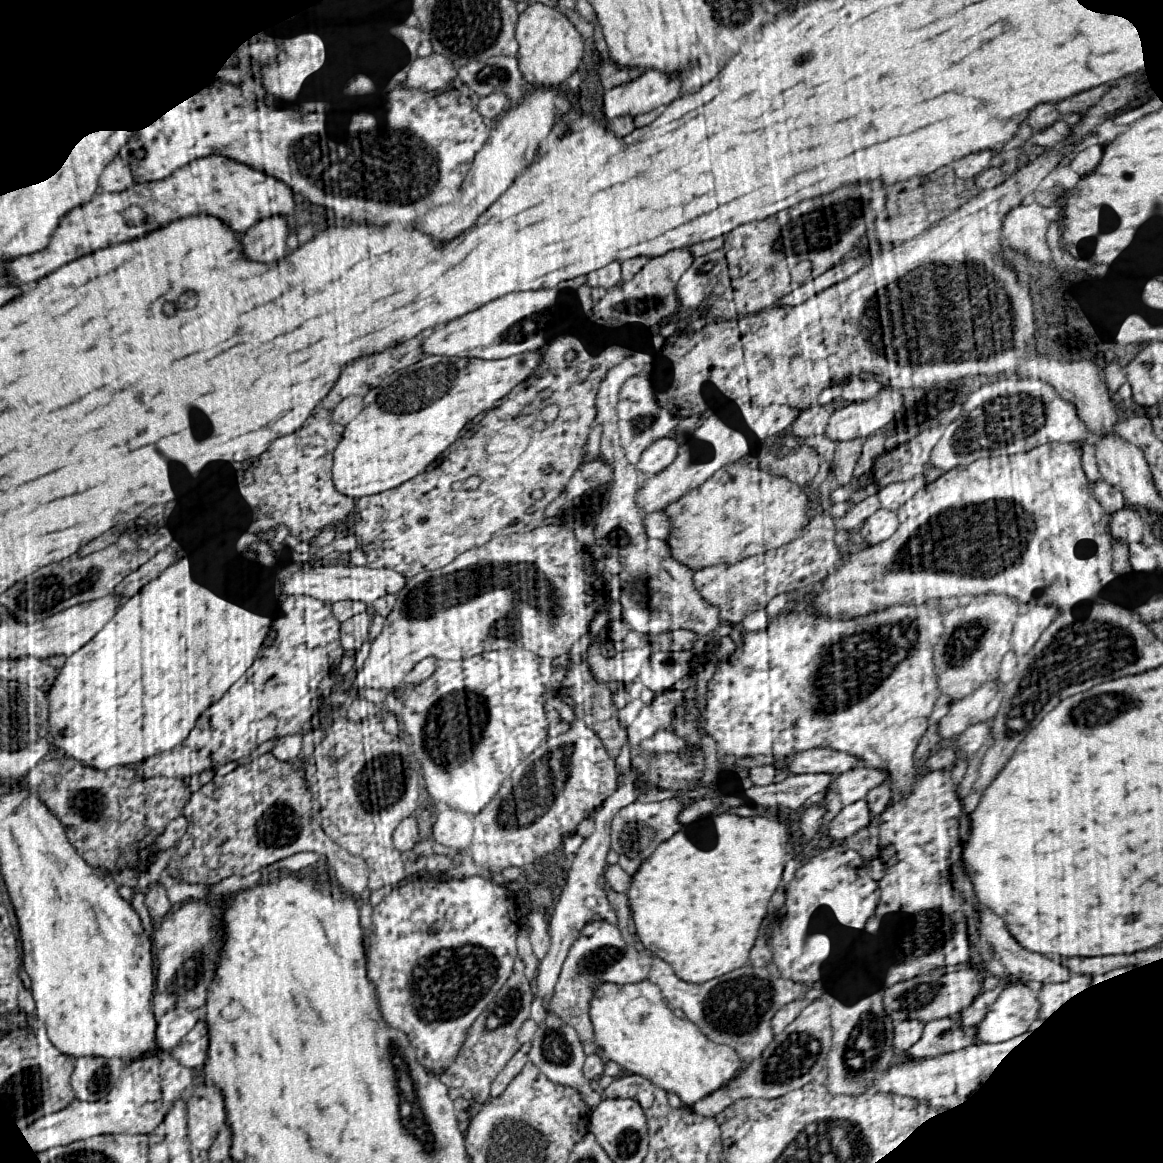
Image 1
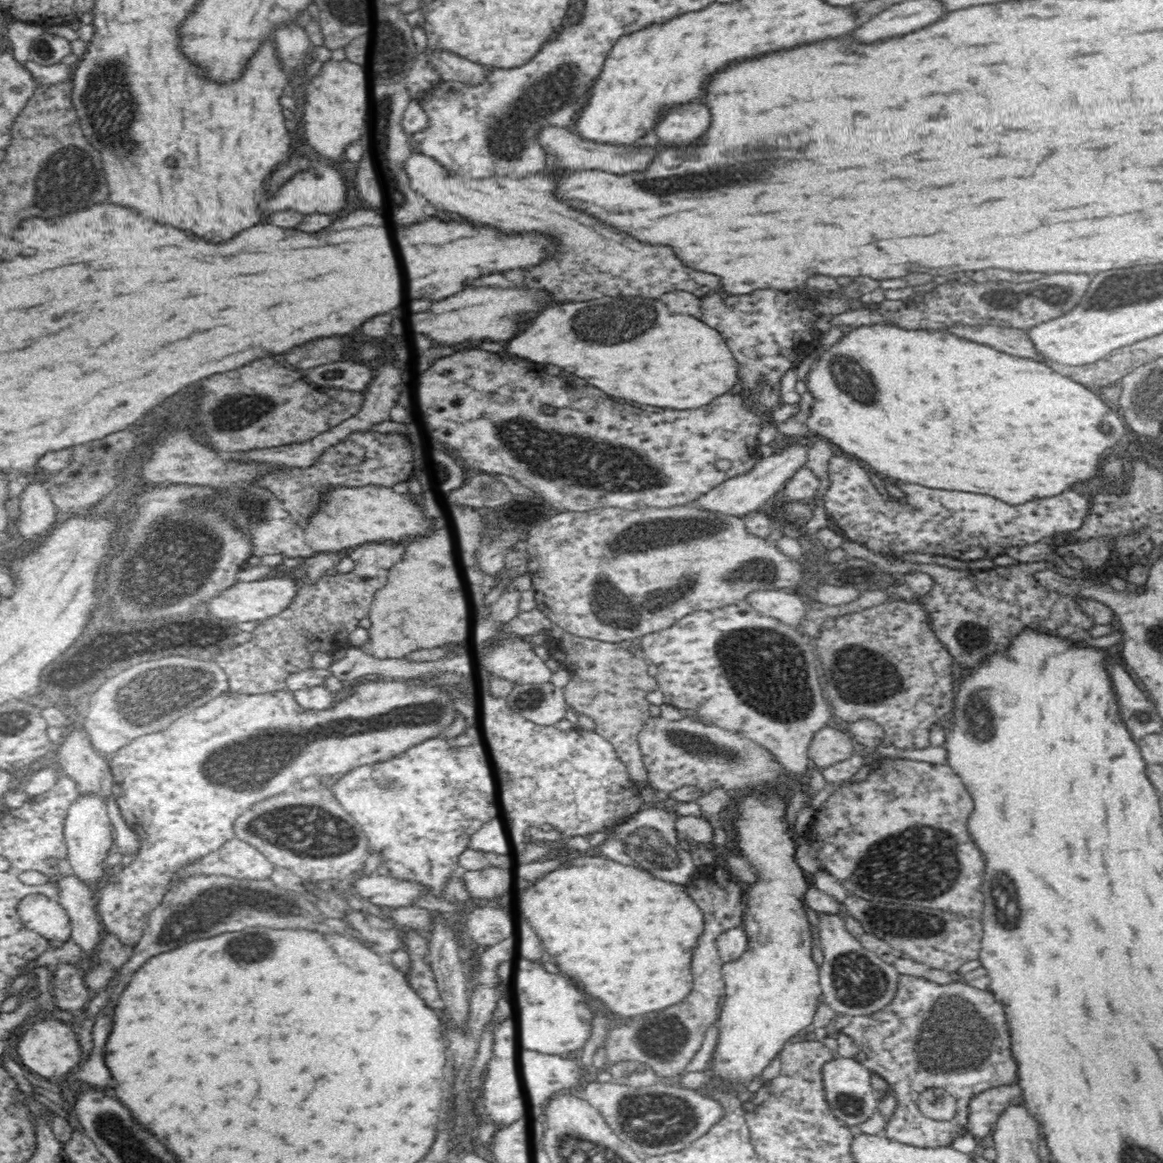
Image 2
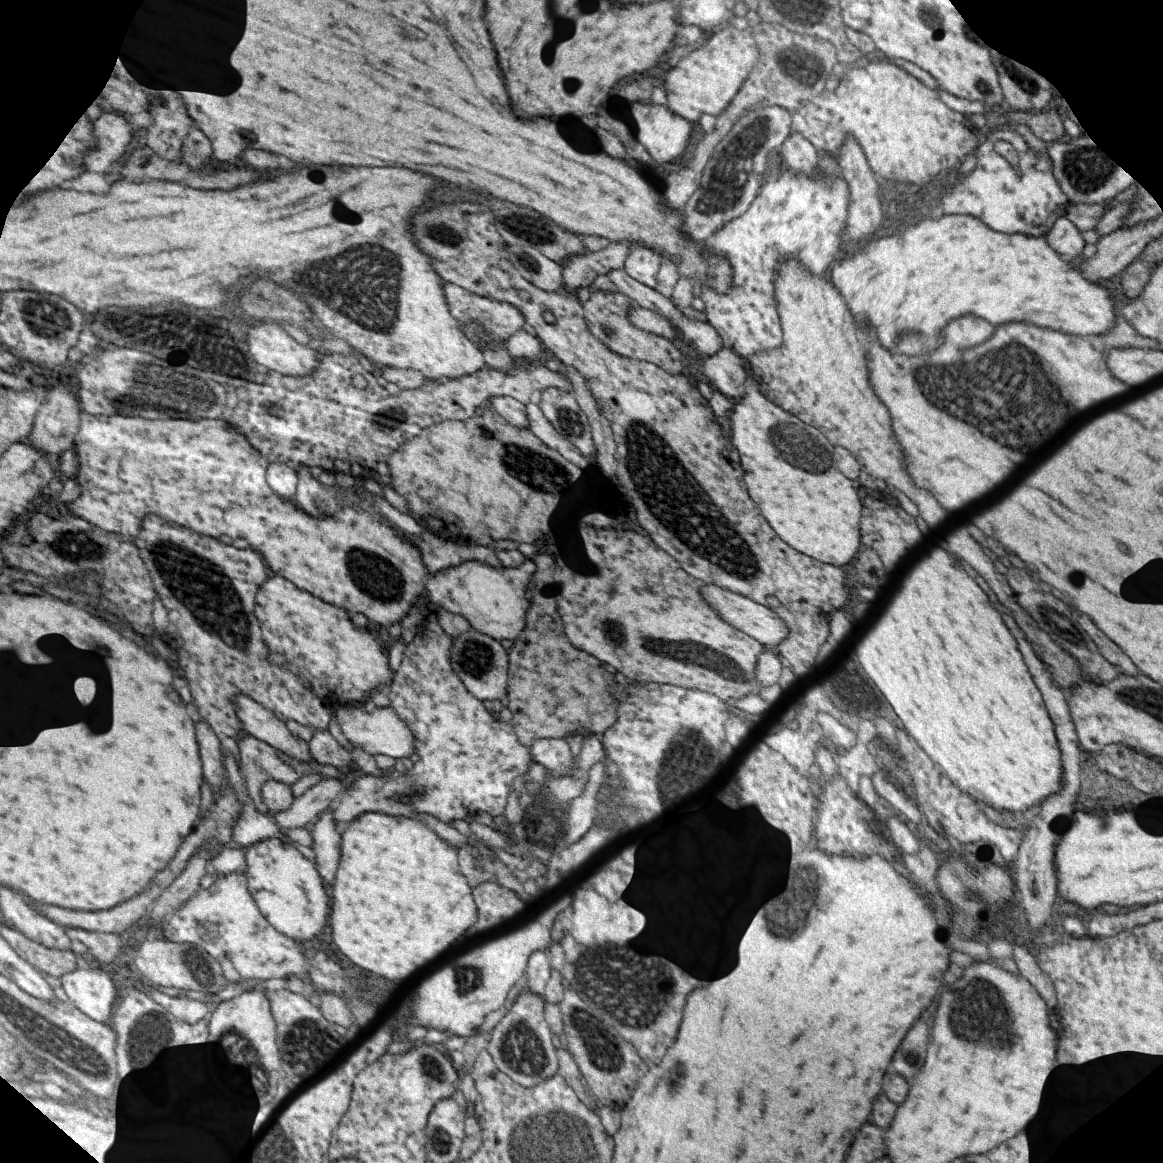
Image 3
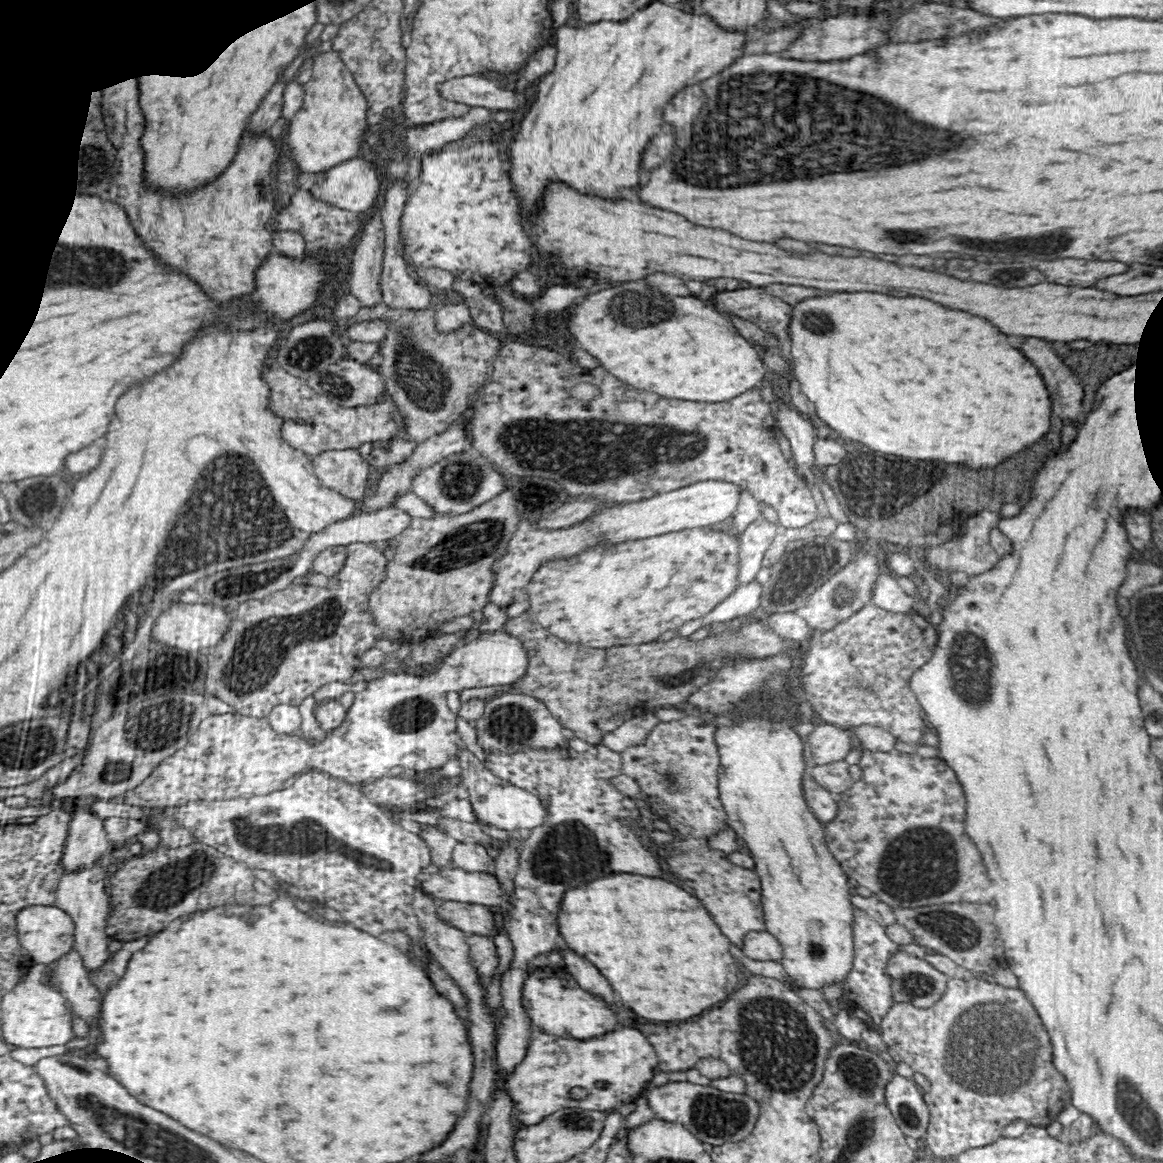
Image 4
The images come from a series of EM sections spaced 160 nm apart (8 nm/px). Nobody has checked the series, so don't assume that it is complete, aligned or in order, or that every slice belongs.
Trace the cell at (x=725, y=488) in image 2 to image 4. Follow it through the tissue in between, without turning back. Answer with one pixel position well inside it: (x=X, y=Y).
(x=700, y=504)

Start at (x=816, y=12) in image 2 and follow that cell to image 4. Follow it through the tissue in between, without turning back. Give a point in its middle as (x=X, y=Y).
(x=588, y=120)

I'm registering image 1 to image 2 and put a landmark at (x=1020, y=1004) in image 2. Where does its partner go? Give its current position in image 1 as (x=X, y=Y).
(x=441, y=1153)

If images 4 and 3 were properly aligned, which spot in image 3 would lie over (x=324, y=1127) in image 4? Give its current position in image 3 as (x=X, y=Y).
(x=37, y=840)

